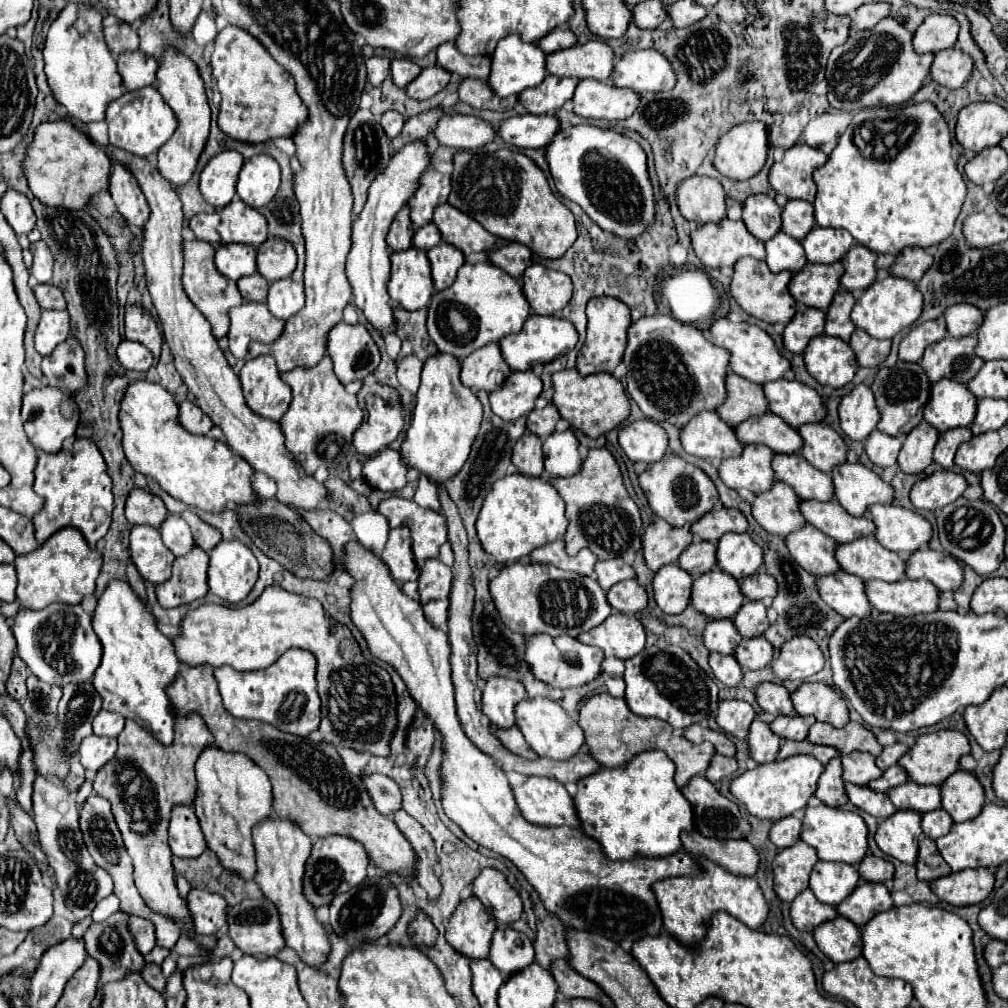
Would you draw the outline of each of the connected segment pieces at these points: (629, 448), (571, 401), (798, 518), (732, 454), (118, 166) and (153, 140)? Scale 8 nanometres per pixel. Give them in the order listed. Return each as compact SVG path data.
M645 418L627 424L619 432L619 444L631 462L657 462L667 450L667 432L657 422Z
M575 368L561 370L553 374L553 404L557 406L559 414L569 420L569 424L589 438L597 438L601 434L607 434L609 430L623 424L629 416L629 398L625 394L623 384L607 372L595 372L589 376L581 376Z
M775 482L773 490L765 494L757 494L753 500L753 518L769 532L781 538L787 538L789 534L801 530L807 526L805 518L799 510L801 498L795 494L795 490L785 482Z
M717 412L697 414L697 418L681 430L681 444L687 454L705 460L737 458L743 452L743 444L739 442L735 430L721 420Z
M121 162L113 164L109 194L113 196L113 202L115 202L117 210L123 214L123 218L127 220L127 224L143 228L143 224L147 222L147 216L149 216L147 200L137 184L137 178L133 176L133 172L129 172L129 168Z
M145 86L139 90L125 92L121 98L111 102L107 106L107 118L105 122L109 124L109 144L115 148L121 148L125 152L131 152L135 156L149 156L157 152L175 132L177 120L173 110L163 102L161 94L153 86Z

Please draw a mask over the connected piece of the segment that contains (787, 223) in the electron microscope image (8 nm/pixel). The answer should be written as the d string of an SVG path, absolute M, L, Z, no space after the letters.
M789 200L783 208L781 230L797 240L803 240L815 226L813 204L807 200Z

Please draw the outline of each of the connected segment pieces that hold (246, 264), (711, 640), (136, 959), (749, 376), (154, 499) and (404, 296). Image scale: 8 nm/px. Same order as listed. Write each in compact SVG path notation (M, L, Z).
M221 244L215 252L215 266L229 280L239 280L243 276L251 276L257 270L255 256L257 250L253 246Z
M711 620L703 632L705 646L711 652L719 654L733 654L737 644L741 642L741 634L737 632L735 624L731 620Z
M123 910L115 912L113 916L109 916L103 922L91 924L89 930L85 932L83 940L85 940L85 948L87 948L89 956L93 956L93 958L97 958L101 962L101 980L99 980L99 986L105 984L105 982L109 982L109 980L123 978L129 970L139 972L145 966L145 960L141 956L141 952L137 950L135 938L133 938L133 934L129 930L129 914L123 912Z
M719 318L713 322L709 334L717 346L727 348L731 352L731 364L729 364L731 372L739 374L741 378L745 378L749 382L765 384L766 382L773 382L773 380L781 380L791 370L789 360L785 356L781 356L773 338L755 324L747 324L747 322L733 324L727 318Z
M135 488L127 498L125 516L131 524L147 524L147 526L159 528L163 520L169 516L169 510L159 496L145 492L141 488Z
M415 246L391 254L391 280L387 284L389 296L405 310L419 310L427 306L433 294L431 262L425 250Z

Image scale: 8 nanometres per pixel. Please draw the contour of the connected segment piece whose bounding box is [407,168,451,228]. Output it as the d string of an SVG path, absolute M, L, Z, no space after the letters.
M435 168L425 172L425 178L421 178L421 190L409 198L409 208L411 208L411 220L413 224L425 226L433 218L433 210L439 204L447 202L447 196L451 192L451 176L441 174Z

